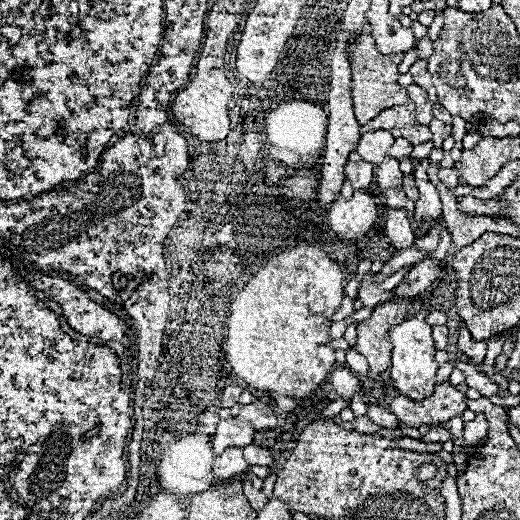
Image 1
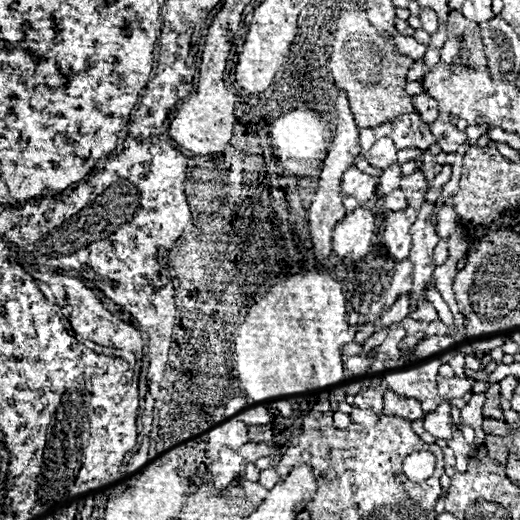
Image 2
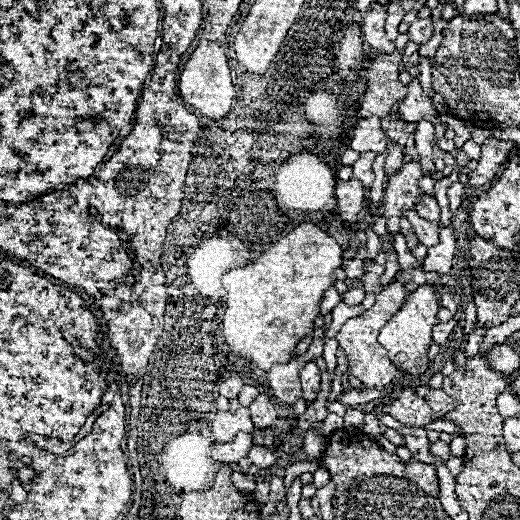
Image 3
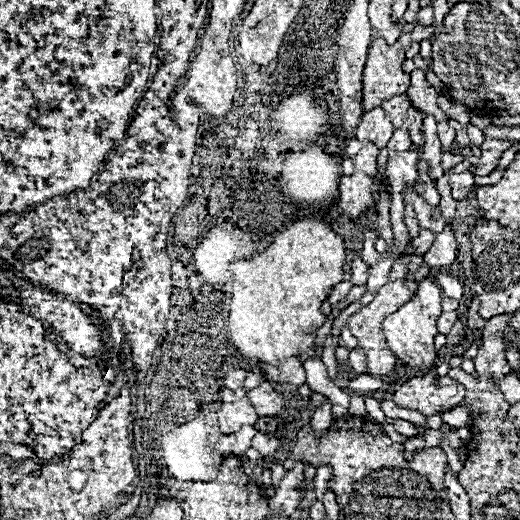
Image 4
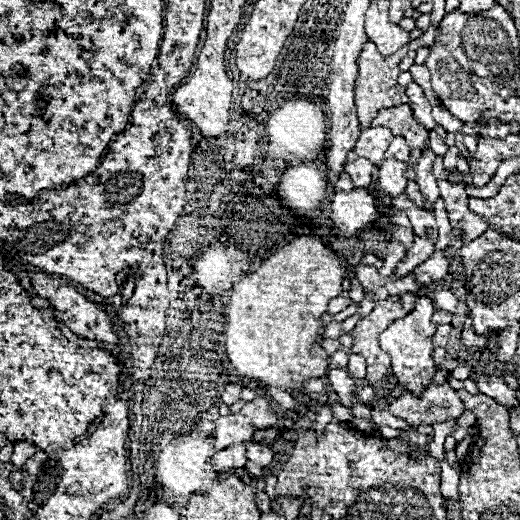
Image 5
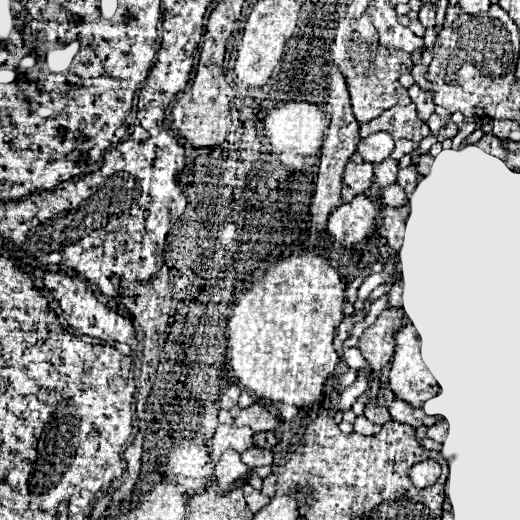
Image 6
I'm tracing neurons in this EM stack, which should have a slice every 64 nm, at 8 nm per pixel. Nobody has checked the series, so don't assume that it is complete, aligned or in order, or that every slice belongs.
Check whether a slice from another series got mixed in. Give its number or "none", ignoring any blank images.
none

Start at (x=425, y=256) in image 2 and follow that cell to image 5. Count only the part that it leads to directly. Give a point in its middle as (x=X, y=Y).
(x=427, y=184)

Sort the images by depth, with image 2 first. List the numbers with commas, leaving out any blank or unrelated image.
2, 6, 1, 5, 4, 3

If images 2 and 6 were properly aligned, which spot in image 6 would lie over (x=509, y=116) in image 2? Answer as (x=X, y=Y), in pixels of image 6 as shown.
(x=505, y=107)

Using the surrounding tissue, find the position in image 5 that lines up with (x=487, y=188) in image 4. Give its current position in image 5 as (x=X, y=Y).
(x=483, y=200)

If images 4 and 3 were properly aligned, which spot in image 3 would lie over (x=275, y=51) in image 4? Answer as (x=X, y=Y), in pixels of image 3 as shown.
(x=271, y=63)

